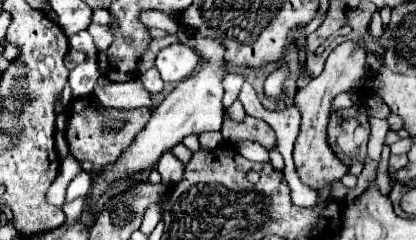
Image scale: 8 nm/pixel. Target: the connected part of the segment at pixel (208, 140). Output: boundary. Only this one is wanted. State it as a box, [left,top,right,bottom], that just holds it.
[199,132,224,149]

